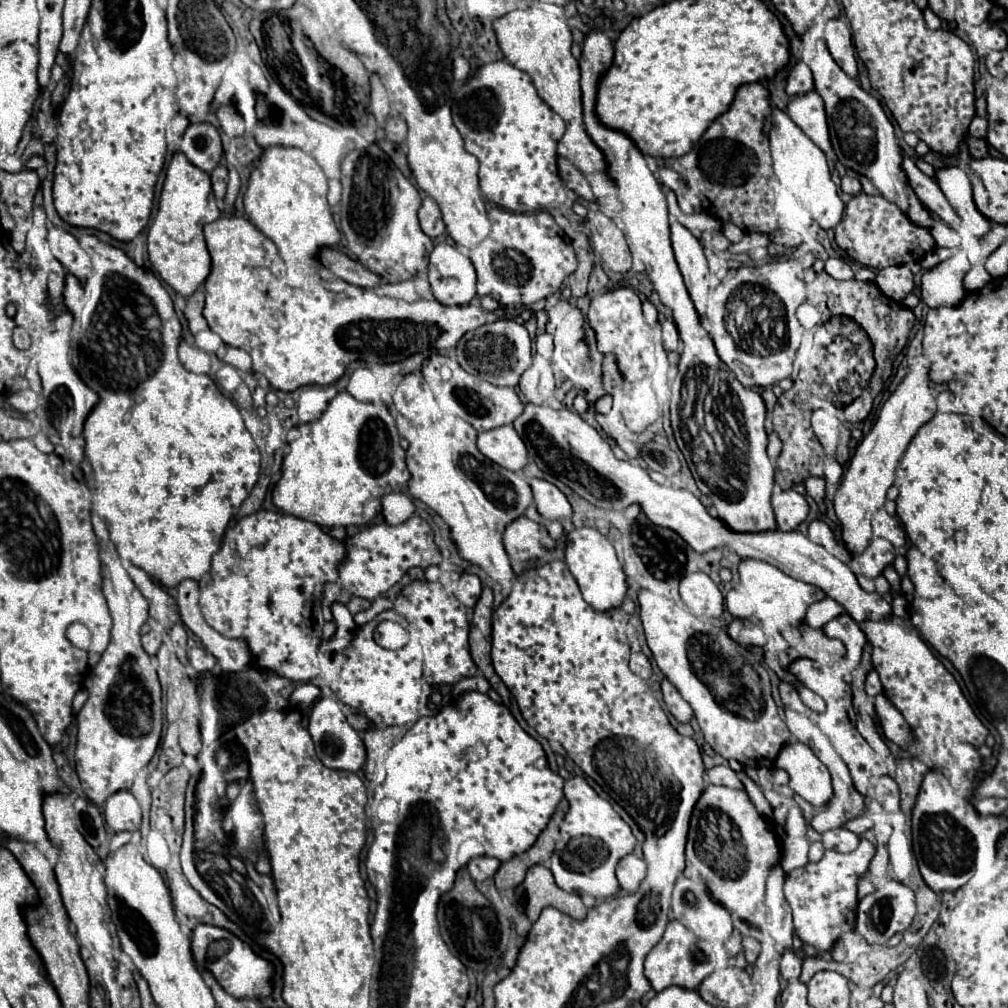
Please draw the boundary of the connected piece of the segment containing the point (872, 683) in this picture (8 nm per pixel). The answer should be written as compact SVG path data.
M871 672L871 674L867 676L867 694L869 694L869 696L877 696L877 694L881 694L881 692L883 692L881 680L879 680L877 672Z

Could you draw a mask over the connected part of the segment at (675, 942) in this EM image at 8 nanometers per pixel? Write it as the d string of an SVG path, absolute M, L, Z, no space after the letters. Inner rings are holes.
M671 920L661 942L645 958L645 978L651 982L655 992L661 992L669 986L685 986L689 990L697 988L705 976L715 970L715 954L711 942L697 938L691 930L685 930L681 922Z

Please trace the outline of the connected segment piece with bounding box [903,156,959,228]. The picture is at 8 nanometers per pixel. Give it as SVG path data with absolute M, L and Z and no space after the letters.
M905 158L903 160L903 168L907 172L907 178L909 178L909 184L913 186L915 194L919 196L919 200L935 214L939 214L943 218L943 222L947 222L949 226L957 228L959 226L959 218L953 214L953 208L949 206L947 198L941 194L937 182L929 176L925 176L917 166L915 166L915 160L913 158Z

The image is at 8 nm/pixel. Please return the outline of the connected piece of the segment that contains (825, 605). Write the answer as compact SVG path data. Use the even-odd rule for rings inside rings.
M825 598L825 600L815 602L813 606L809 606L809 610L807 610L807 614L805 614L805 622L807 622L811 628L821 630L829 620L841 616L843 612L845 612L845 608L843 608L839 602L835 602L833 598Z

